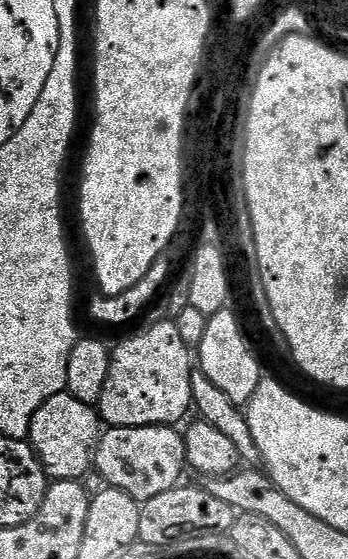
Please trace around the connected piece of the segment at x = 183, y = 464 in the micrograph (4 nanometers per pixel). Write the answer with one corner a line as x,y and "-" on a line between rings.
106,427
101,432
98,446
94,449
93,470
103,479
106,487
115,487
137,503
152,501
156,493
164,493
168,489
179,486
182,470
187,470
186,441
181,430
169,427

